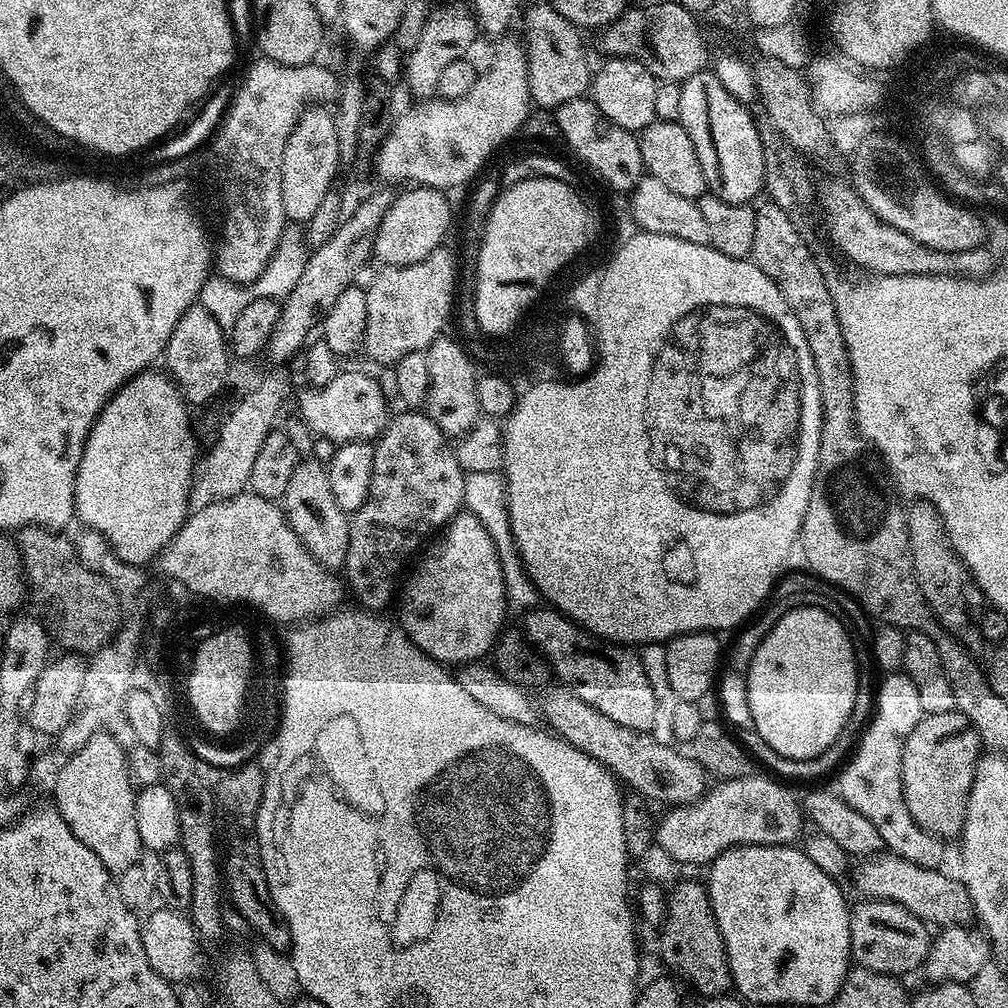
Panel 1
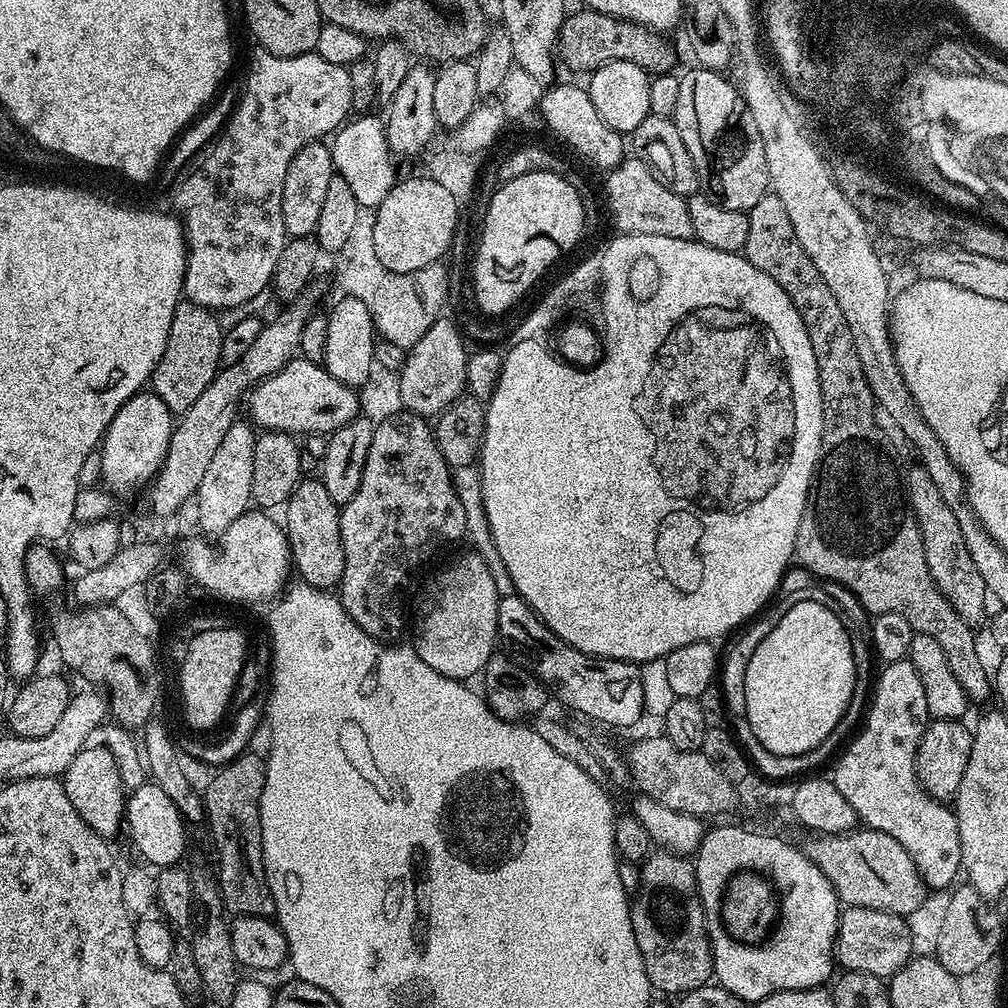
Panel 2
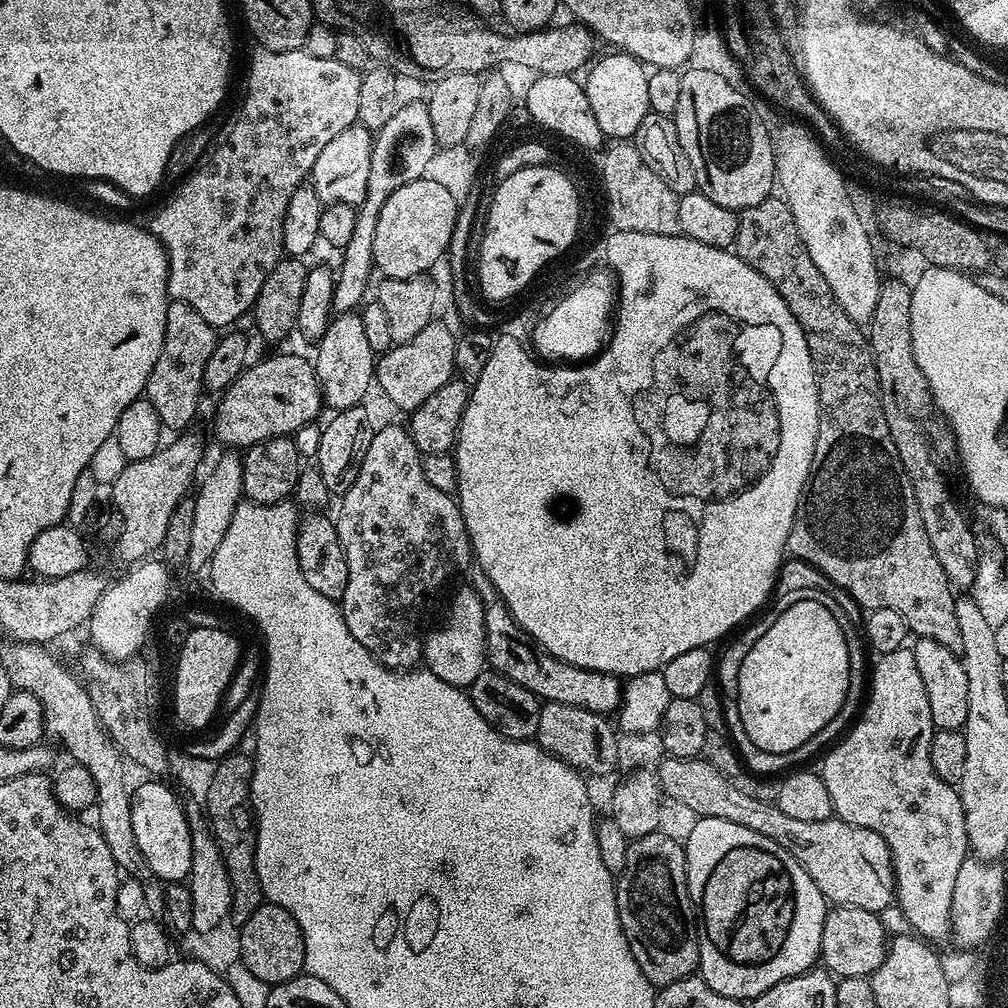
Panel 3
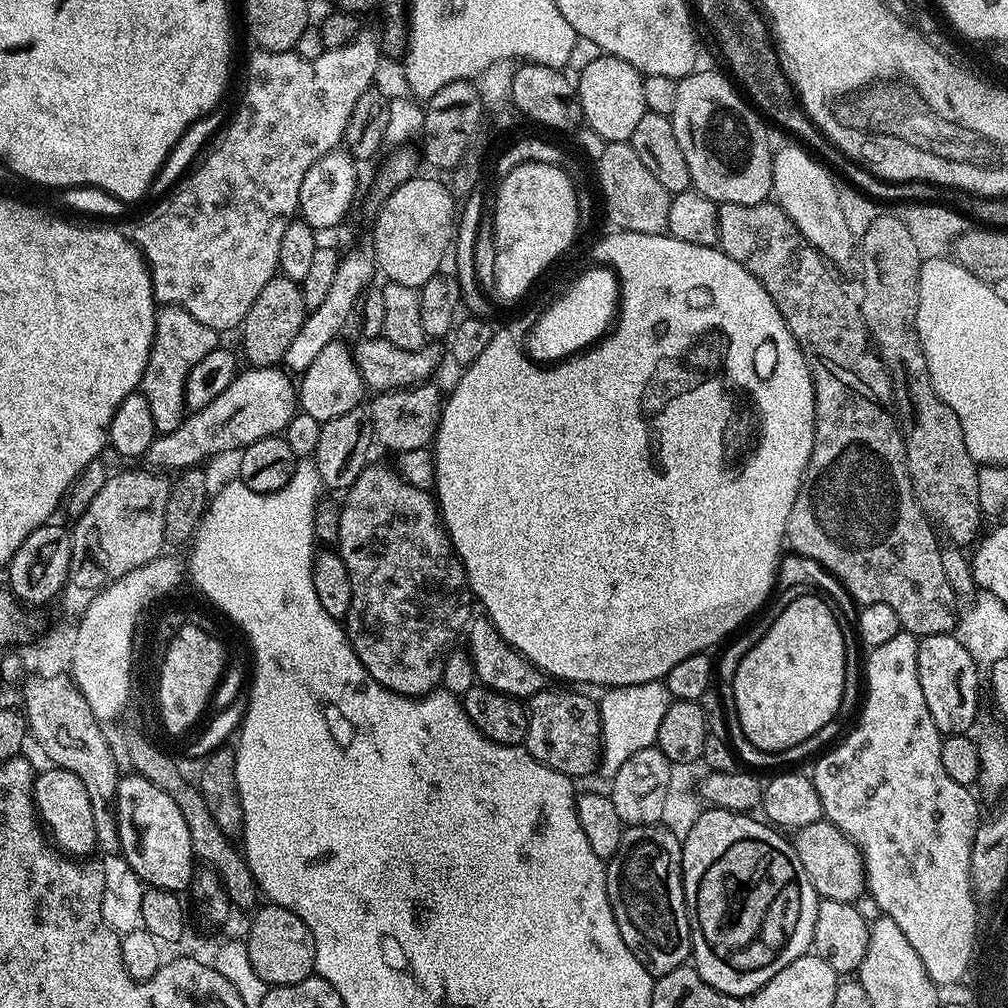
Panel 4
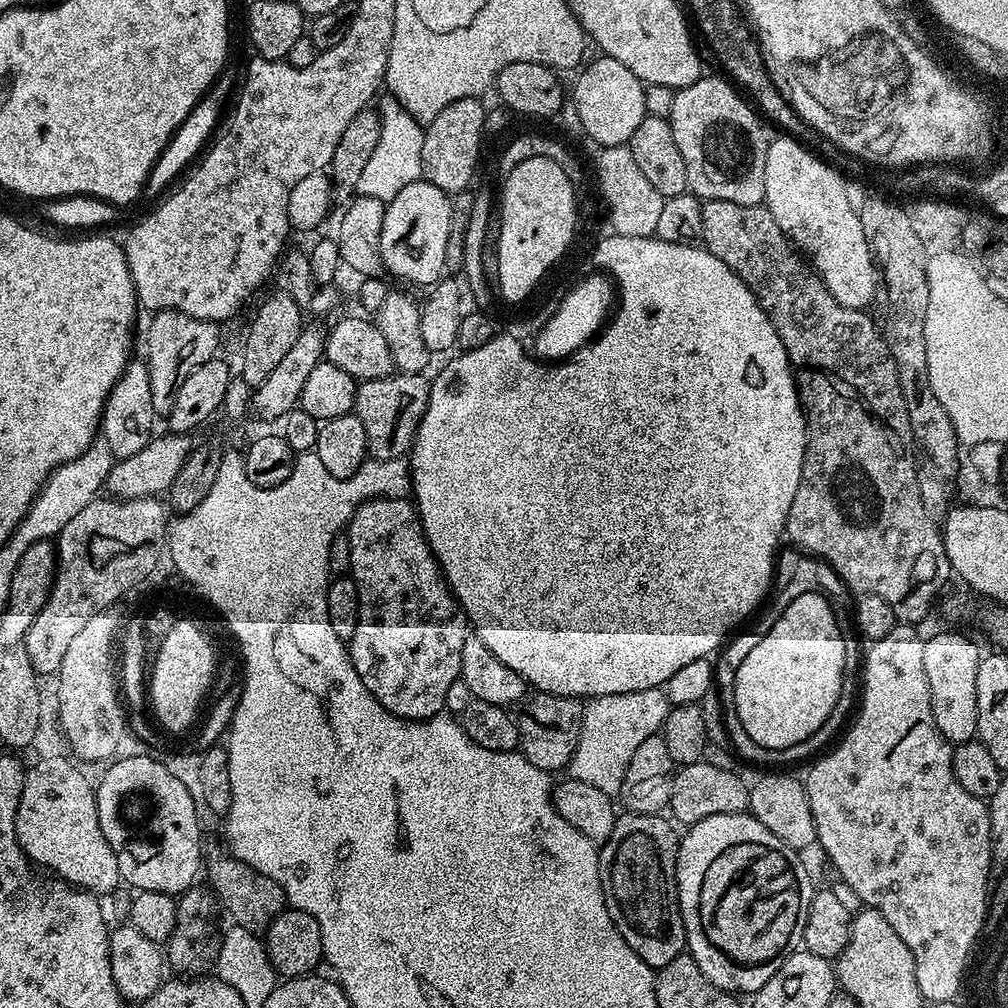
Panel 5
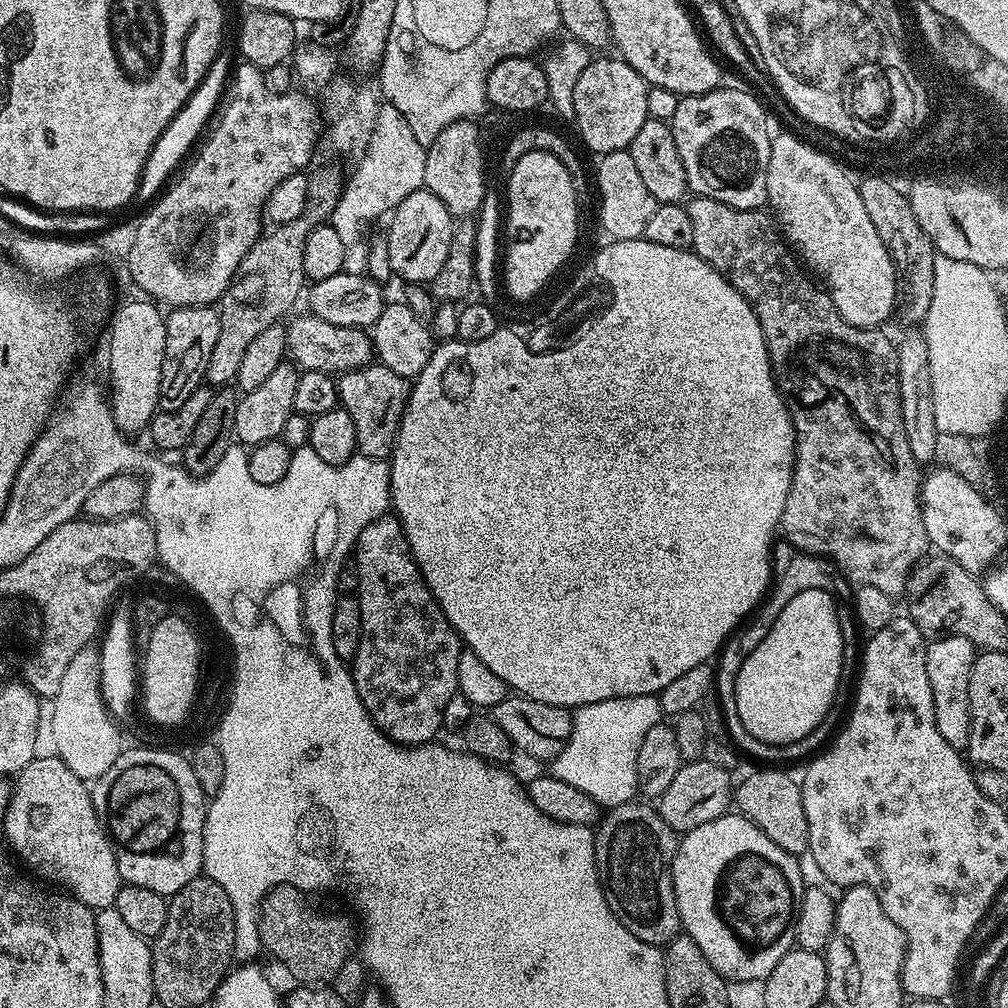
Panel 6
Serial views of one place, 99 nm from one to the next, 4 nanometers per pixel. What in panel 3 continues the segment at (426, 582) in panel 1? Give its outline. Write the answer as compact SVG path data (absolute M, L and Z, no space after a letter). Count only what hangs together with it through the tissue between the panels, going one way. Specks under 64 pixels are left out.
M464 588L452 600L444 621L425 635L422 640L422 660L427 671L434 673L450 686L471 688L474 678L486 671L486 618L484 617L485 597L480 597L472 588Z

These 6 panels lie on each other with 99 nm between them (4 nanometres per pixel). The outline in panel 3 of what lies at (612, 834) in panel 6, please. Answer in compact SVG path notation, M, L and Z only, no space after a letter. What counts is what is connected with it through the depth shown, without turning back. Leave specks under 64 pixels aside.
M658 831L633 839L626 850L626 866L622 866L615 881L620 925L642 974L646 974L648 981L657 989L693 975L700 966L700 937L697 929L692 929L692 923L695 925L698 917L688 893L683 843Z

